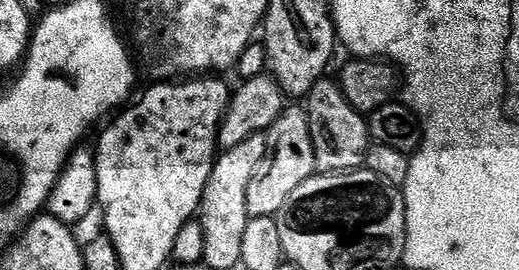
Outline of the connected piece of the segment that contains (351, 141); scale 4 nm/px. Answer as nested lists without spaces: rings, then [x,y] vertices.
[[[322,77],[309,91],[307,112],[310,137],[314,145],[316,170],[321,173],[331,171],[355,171],[365,162],[365,155],[371,146],[369,124],[362,112],[356,111],[341,91],[340,82]]]

